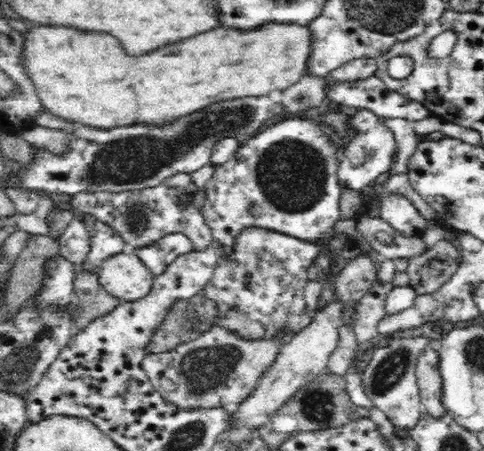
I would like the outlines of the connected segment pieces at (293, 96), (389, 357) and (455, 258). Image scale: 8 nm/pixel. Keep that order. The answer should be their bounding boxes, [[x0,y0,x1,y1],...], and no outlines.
[[278,76,326,112],[361,337,428,428],[406,239,464,295]]

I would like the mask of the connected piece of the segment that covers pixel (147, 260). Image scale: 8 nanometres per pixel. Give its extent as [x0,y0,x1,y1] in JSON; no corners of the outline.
[135,233,194,276]

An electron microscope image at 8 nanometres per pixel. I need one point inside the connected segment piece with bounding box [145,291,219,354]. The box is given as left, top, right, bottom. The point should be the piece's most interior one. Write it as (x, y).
(187, 318)

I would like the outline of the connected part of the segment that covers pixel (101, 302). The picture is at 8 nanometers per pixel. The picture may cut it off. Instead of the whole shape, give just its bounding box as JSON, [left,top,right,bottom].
[73,266,121,331]

